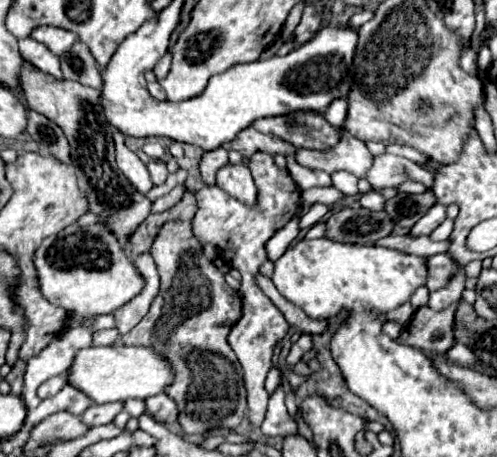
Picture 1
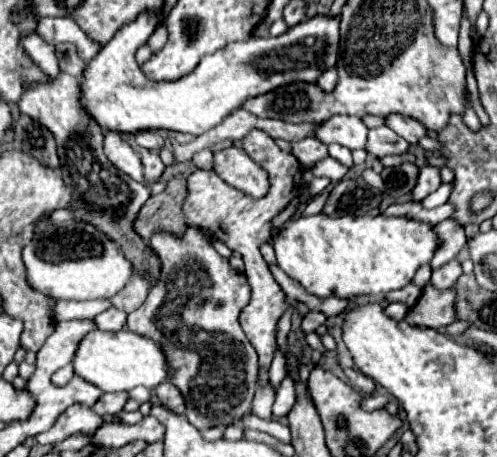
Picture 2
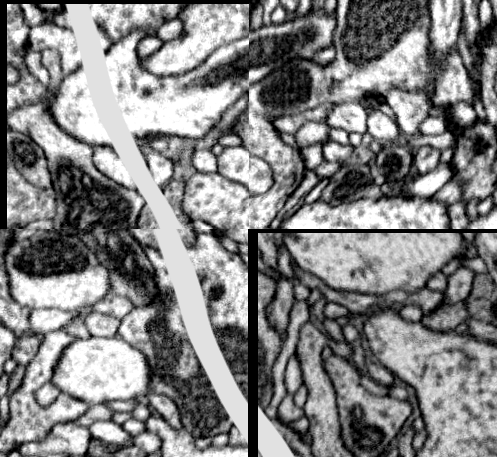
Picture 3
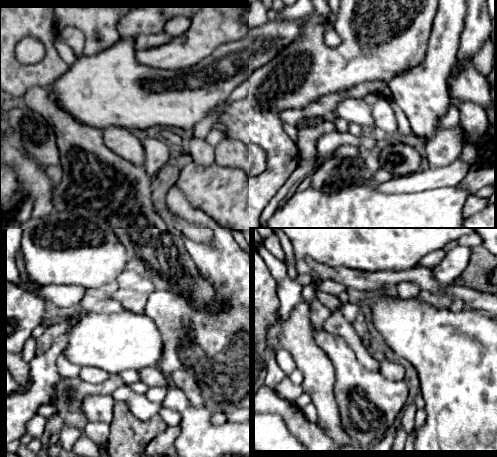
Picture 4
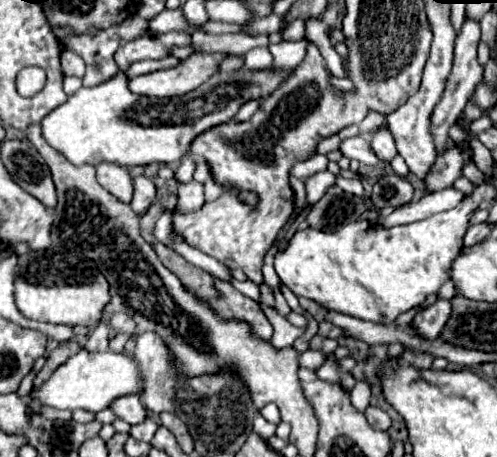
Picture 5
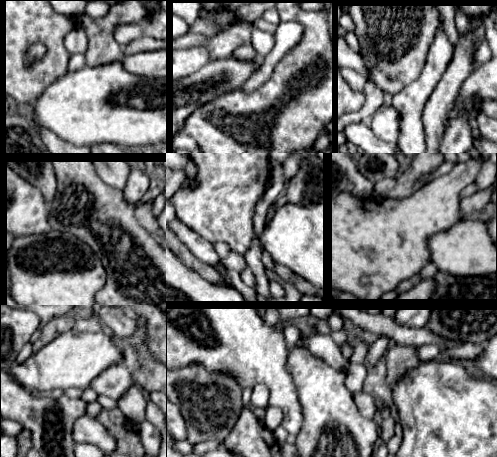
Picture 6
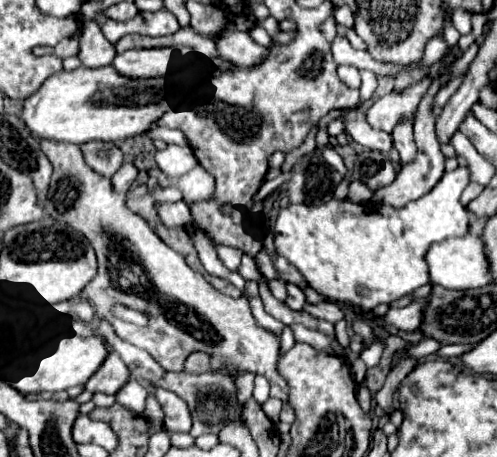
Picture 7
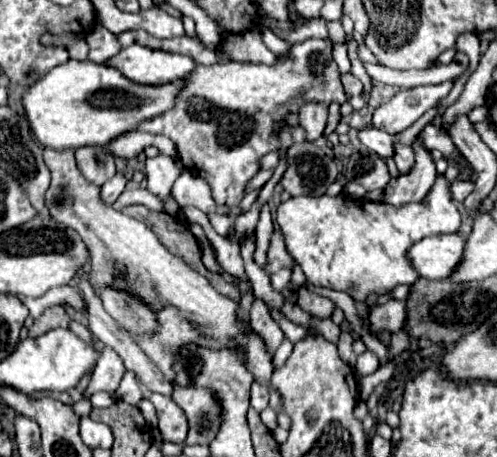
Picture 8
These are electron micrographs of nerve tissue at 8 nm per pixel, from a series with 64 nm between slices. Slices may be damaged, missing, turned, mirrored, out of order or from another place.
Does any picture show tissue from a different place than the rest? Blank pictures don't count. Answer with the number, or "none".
none

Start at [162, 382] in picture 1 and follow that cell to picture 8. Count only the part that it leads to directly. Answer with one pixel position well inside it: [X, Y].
[55, 363]

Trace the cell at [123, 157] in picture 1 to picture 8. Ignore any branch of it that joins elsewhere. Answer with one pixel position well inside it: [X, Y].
[94, 163]

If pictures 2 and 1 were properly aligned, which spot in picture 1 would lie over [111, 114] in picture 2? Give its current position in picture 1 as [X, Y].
[117, 123]

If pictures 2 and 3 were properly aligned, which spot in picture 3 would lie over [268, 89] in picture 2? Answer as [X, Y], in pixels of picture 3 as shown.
[269, 78]

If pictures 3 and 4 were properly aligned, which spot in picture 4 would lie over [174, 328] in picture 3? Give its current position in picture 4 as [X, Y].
[200, 307]

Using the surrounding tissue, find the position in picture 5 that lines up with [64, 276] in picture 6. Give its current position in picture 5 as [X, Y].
[64, 290]

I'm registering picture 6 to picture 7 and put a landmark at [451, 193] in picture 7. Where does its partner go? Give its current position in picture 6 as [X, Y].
[447, 188]

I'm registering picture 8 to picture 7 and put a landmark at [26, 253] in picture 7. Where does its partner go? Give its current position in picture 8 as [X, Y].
[19, 247]

